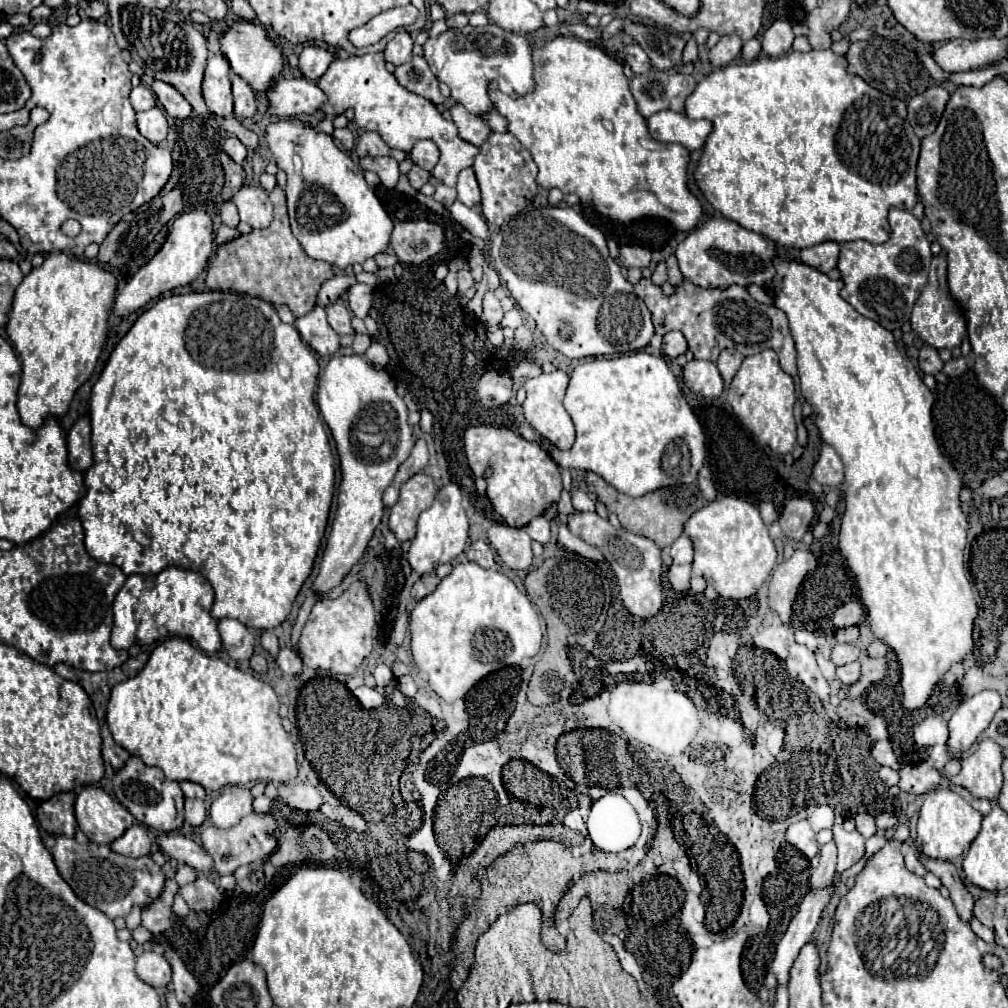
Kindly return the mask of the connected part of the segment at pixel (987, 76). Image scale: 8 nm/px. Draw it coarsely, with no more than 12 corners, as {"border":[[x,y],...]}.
{"border":[[995,66],[955,72],[955,86],[983,88],[995,76]]}

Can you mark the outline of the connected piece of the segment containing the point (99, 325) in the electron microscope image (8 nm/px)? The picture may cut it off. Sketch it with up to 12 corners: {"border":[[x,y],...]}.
{"border":[[63,252],[5,330],[31,430],[65,416],[105,344],[113,274]]}

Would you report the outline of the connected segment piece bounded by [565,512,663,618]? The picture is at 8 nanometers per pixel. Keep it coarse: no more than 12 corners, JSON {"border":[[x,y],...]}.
{"border":[[597,512],[569,514],[567,528],[603,552],[625,608],[661,608],[659,546]]}

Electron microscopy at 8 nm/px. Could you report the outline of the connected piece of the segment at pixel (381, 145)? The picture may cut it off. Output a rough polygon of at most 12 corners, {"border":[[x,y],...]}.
{"border":[[377,132],[361,134],[355,150],[361,158],[391,156],[397,162],[405,152],[389,148]]}

